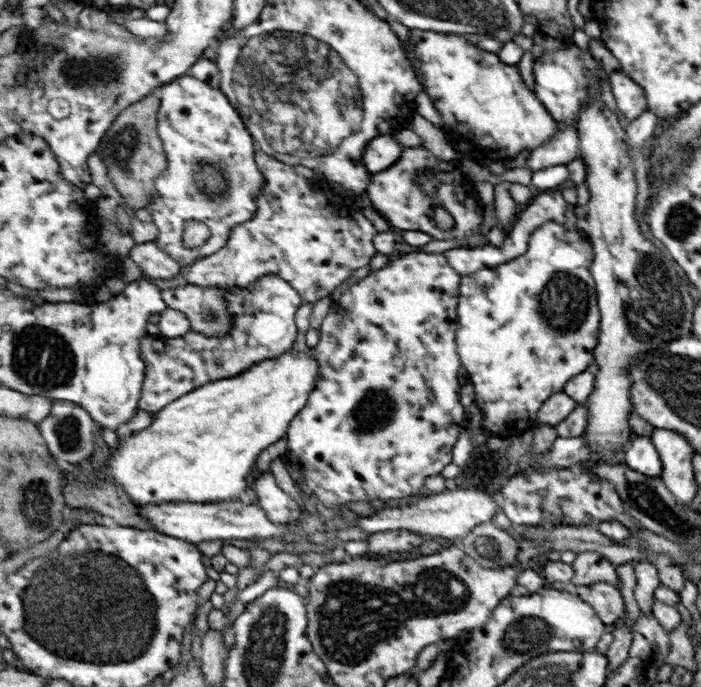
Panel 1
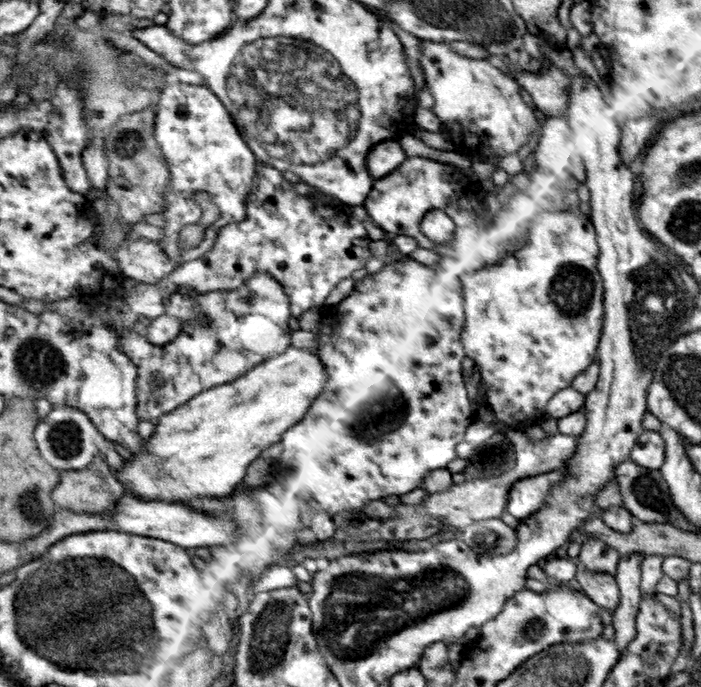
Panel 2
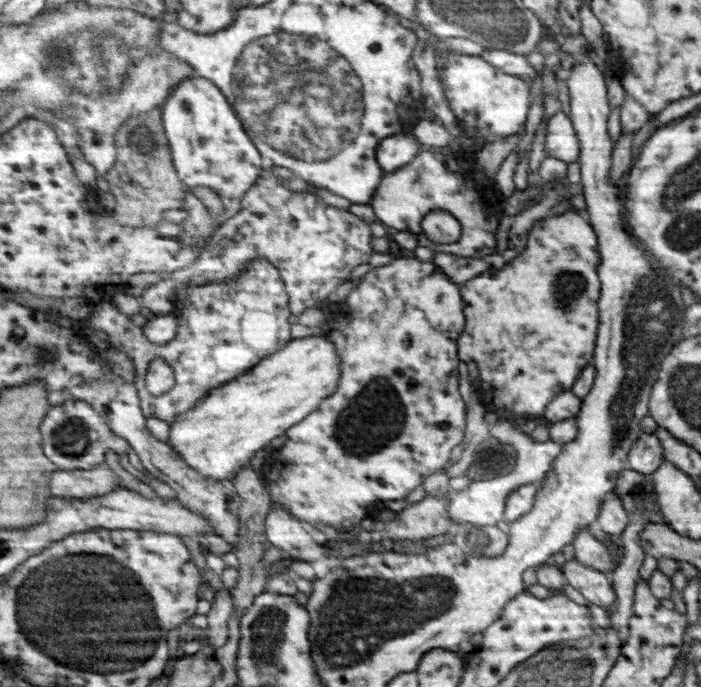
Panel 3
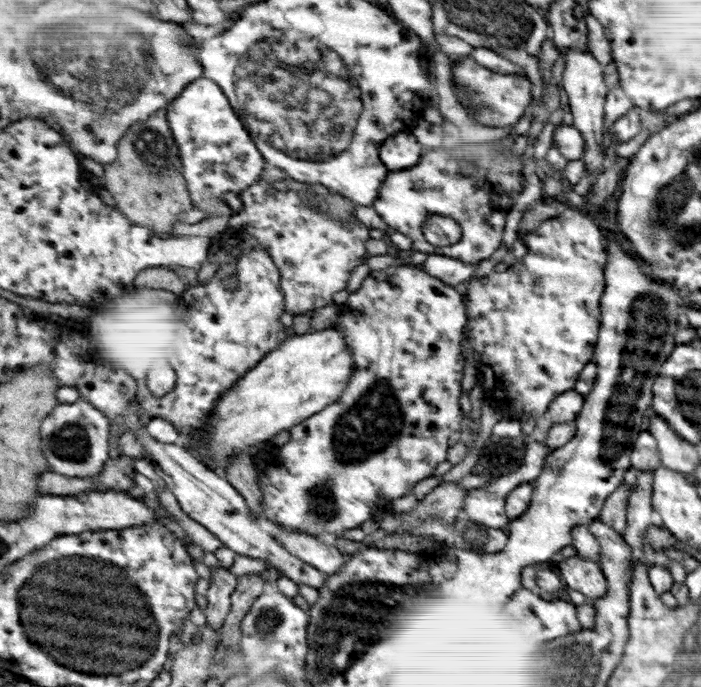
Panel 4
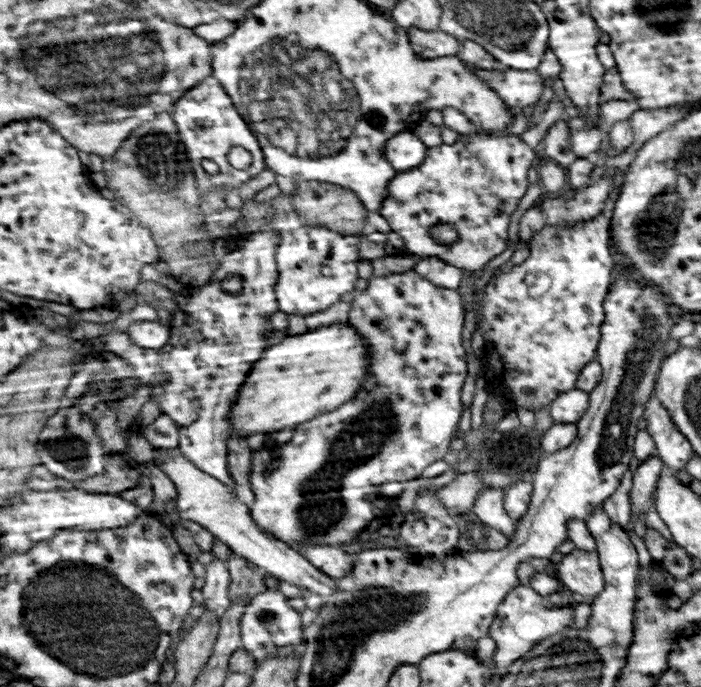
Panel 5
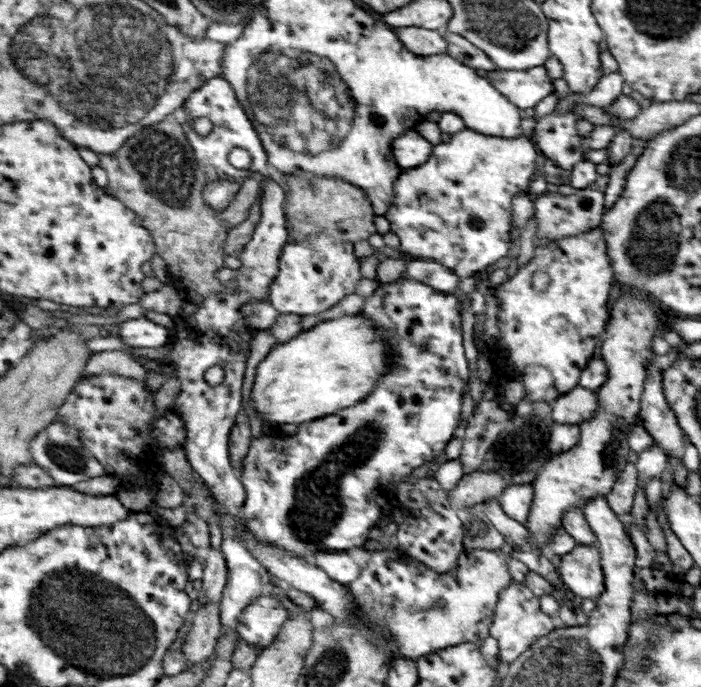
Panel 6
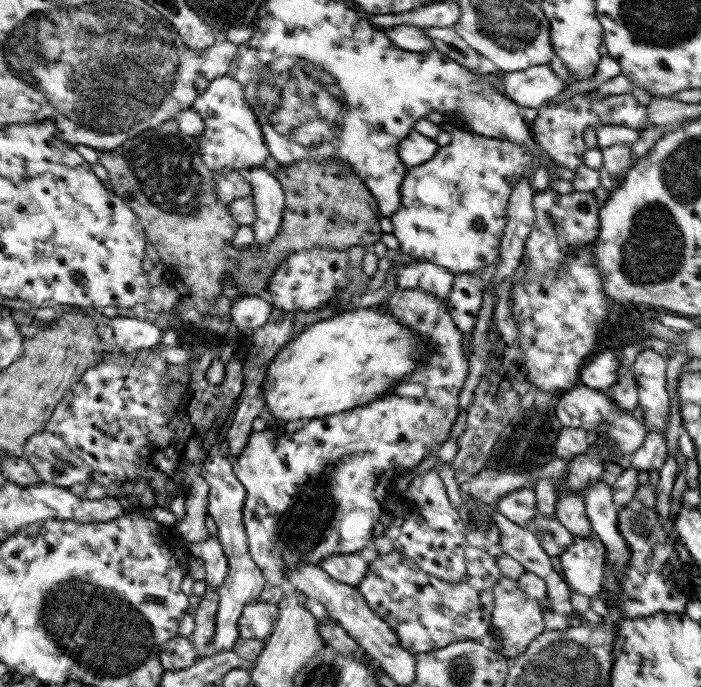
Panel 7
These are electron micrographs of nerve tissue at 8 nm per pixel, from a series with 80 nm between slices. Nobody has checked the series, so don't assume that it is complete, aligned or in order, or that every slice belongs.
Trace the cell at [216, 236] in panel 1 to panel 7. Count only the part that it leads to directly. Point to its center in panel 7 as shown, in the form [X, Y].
[233, 139]

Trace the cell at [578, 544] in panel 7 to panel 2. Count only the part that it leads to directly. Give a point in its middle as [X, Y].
[601, 587]

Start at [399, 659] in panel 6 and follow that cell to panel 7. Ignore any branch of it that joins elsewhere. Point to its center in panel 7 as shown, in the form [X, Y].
[346, 603]

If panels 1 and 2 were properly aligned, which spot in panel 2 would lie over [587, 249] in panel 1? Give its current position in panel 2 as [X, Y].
[591, 244]

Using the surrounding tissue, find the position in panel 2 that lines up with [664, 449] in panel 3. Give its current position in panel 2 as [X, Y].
[668, 444]

